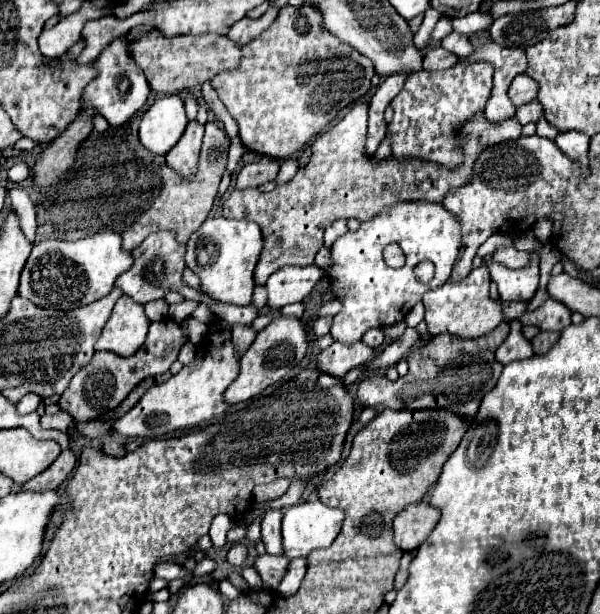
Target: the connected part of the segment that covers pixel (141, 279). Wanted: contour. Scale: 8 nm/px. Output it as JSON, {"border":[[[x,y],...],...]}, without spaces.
{"border":[[[168,230],[154,232],[140,246],[136,246],[132,250],[134,264],[132,264],[132,268],[128,272],[124,272],[116,280],[116,286],[122,288],[124,294],[128,294],[132,300],[136,300],[140,304],[148,304],[152,300],[158,300],[158,298],[162,298],[170,290],[180,292],[184,298],[200,300],[202,294],[198,290],[192,290],[188,284],[182,284],[182,272],[186,268],[184,254],[186,254],[186,244],[180,244],[176,240],[174,232],[168,232]]]}

